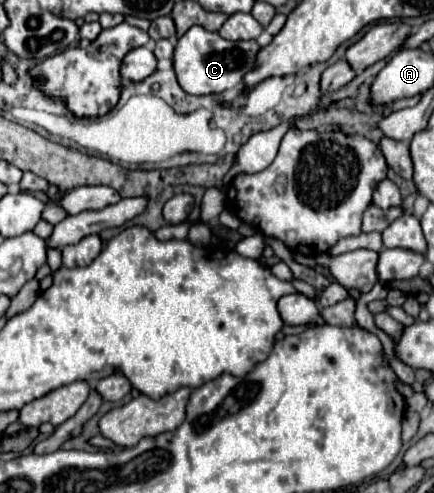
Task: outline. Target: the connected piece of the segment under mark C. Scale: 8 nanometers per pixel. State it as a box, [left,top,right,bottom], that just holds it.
[173,25,261,95]

